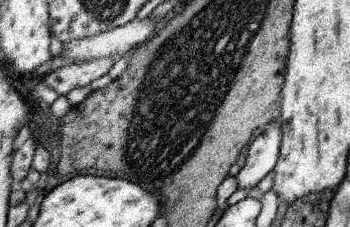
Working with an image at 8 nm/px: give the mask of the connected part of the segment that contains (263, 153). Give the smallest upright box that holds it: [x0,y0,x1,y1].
[235,116,282,190]

